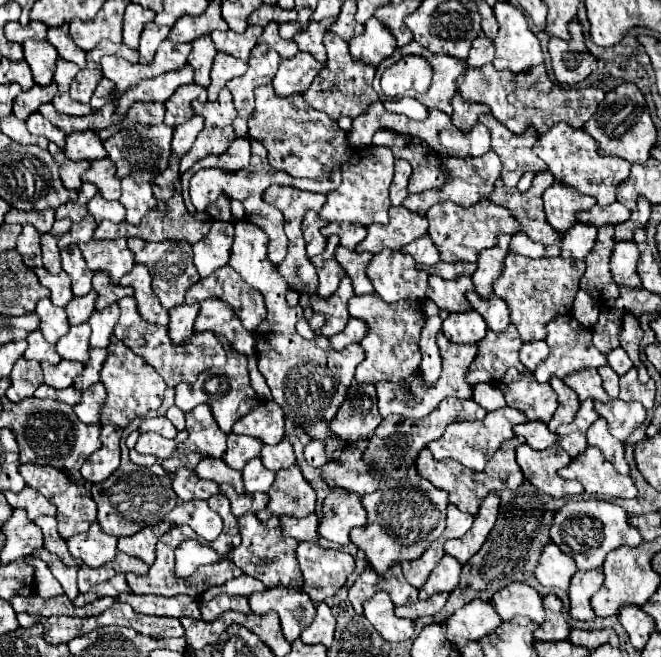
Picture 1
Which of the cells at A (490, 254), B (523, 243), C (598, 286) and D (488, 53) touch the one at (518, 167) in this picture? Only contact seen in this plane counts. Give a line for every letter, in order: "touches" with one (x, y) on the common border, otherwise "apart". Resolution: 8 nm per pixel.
A: apart
B: apart
C: apart
D: apart

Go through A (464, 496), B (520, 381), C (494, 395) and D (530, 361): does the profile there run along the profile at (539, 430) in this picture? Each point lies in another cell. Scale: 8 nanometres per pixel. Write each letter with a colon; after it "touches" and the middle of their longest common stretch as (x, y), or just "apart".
A: touches (522, 437)
B: touches (537, 419)
C: apart
D: apart

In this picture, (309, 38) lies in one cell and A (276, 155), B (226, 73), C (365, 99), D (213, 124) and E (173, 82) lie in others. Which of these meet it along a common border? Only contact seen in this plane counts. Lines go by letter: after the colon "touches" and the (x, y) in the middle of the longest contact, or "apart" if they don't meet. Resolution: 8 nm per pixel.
A: apart
B: apart
C: touches (324, 46)
D: apart
E: apart

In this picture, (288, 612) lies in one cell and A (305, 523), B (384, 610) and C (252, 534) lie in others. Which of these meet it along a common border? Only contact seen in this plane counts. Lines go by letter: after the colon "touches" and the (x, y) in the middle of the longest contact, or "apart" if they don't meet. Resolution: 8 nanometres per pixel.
A: apart
B: apart
C: touches (285, 586)

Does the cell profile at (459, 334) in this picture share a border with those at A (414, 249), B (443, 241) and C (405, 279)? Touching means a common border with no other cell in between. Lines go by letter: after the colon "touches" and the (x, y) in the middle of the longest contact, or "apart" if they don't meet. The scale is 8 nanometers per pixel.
A: apart
B: apart
C: apart

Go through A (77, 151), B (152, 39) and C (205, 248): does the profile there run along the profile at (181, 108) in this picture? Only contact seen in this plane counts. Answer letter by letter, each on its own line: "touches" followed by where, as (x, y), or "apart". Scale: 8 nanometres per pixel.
A: apart
B: apart
C: apart

